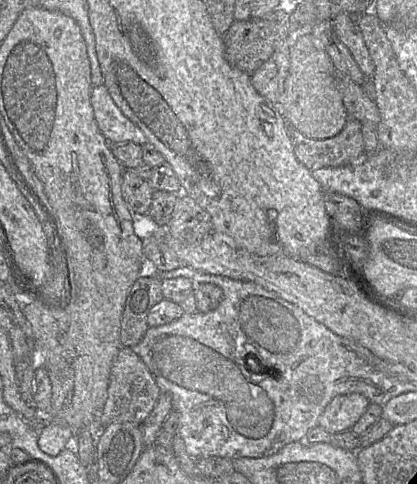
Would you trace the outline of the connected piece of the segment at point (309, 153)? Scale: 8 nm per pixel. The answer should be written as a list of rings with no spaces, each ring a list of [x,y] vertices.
[[[349,116],[340,133],[328,139],[307,138],[288,124],[286,131],[295,157],[310,171],[350,165],[364,155],[362,123]]]

